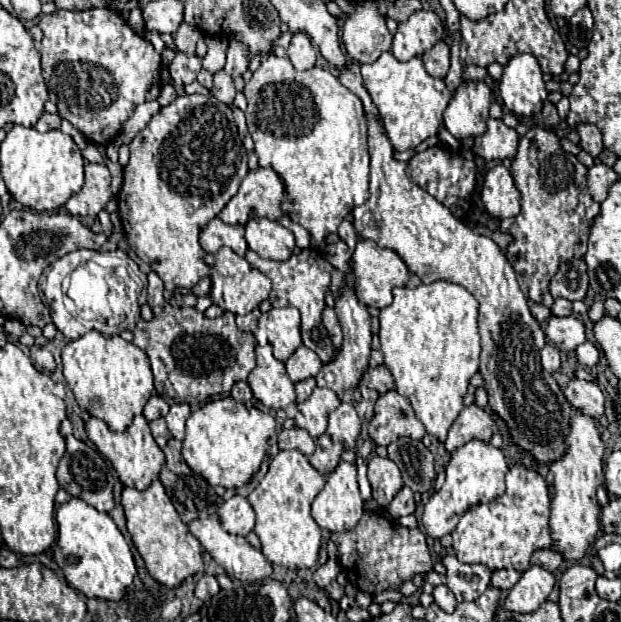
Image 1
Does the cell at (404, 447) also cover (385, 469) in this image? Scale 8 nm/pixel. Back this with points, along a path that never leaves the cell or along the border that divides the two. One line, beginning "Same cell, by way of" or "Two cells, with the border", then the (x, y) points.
Two cells, with the border (387, 456), (392, 461), (394, 461), (394, 463), (396, 463), (396, 465), (398, 466), (398, 469), (400, 469), (404, 486)

